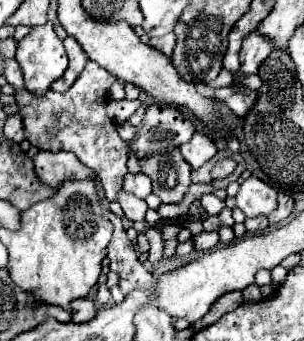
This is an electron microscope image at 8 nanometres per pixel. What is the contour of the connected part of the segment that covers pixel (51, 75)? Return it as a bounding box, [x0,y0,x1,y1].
[16,22,68,96]

